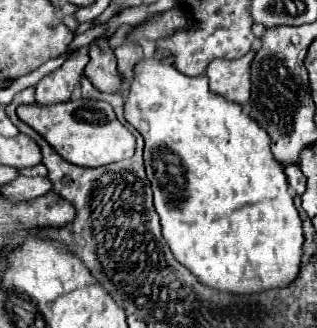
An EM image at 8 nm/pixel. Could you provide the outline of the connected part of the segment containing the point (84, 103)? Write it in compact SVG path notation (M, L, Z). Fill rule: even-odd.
M75 100L53 106L19 106L17 116L39 132L55 152L77 166L105 166L131 158L135 152L135 136L117 120L113 108L99 100Z

